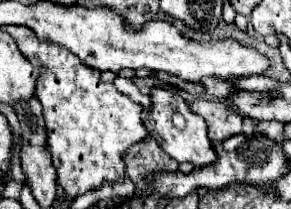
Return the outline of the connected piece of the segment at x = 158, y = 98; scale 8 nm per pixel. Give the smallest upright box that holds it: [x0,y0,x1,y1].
[142,86,216,166]

